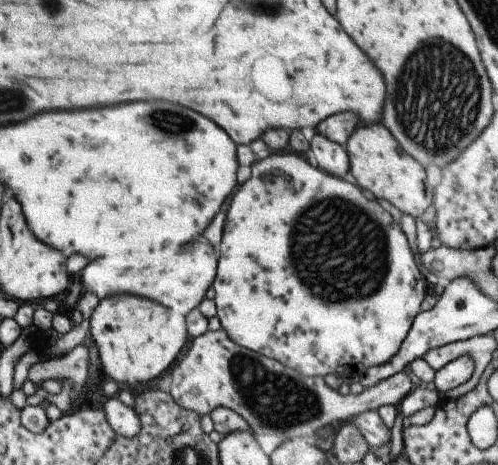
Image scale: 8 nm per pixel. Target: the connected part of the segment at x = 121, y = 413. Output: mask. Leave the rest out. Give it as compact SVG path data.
M116 395L108 397L102 406L102 412L114 434L132 438L140 430L136 413L120 402Z

